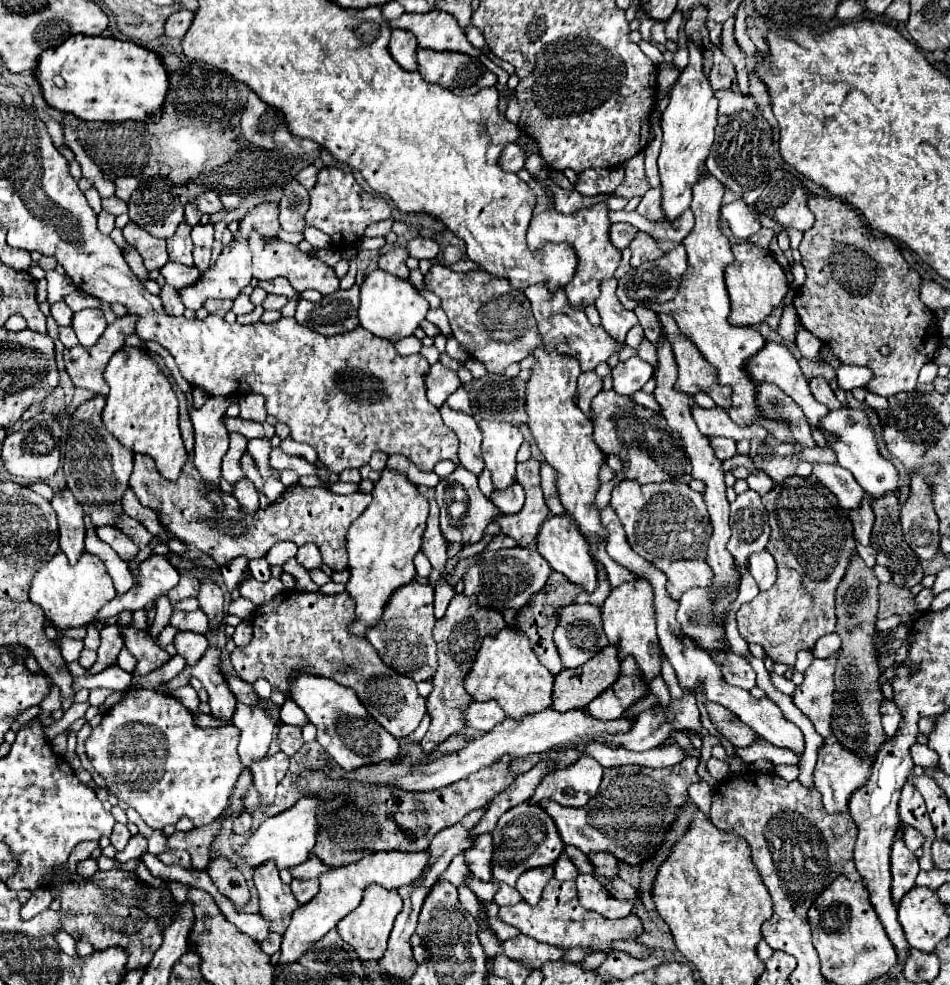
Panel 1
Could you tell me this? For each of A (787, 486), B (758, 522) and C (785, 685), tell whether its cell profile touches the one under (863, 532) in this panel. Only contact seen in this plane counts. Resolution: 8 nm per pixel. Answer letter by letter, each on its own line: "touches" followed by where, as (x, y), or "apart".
A: touches (852, 525)
B: apart
C: apart

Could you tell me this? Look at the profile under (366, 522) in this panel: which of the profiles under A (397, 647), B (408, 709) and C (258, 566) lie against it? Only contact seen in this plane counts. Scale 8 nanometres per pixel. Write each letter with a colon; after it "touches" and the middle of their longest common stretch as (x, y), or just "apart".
A: touches (387, 604)
B: touches (354, 616)
C: apart

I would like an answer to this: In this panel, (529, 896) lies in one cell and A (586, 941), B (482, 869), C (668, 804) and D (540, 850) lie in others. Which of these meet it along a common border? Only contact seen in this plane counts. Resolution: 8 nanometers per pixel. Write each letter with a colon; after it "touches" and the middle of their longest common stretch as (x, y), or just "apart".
A: touches (540, 896)
B: apart
C: apart
D: touches (528, 870)

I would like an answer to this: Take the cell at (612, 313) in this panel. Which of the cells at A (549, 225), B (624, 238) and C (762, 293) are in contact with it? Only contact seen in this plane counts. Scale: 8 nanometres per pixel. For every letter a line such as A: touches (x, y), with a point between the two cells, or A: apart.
A: touches (598, 288)
B: apart
C: apart

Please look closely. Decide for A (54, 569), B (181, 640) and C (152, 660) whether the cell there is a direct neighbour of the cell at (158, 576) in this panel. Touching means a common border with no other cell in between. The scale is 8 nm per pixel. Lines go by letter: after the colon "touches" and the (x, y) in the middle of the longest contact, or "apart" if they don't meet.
A: touches (103, 605)
B: apart
C: touches (124, 610)

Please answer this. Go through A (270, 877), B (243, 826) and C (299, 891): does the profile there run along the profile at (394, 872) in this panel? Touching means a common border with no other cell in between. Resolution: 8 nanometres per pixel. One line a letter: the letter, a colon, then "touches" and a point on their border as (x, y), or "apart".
A: touches (290, 919)
B: apart
C: touches (315, 895)

